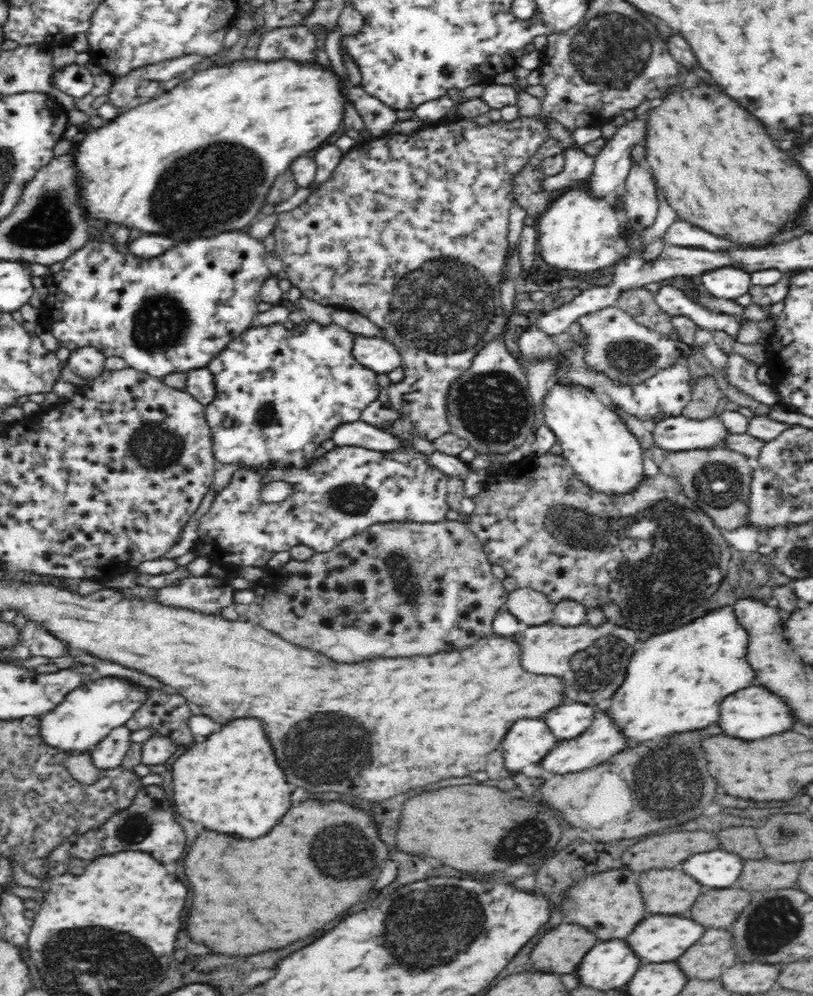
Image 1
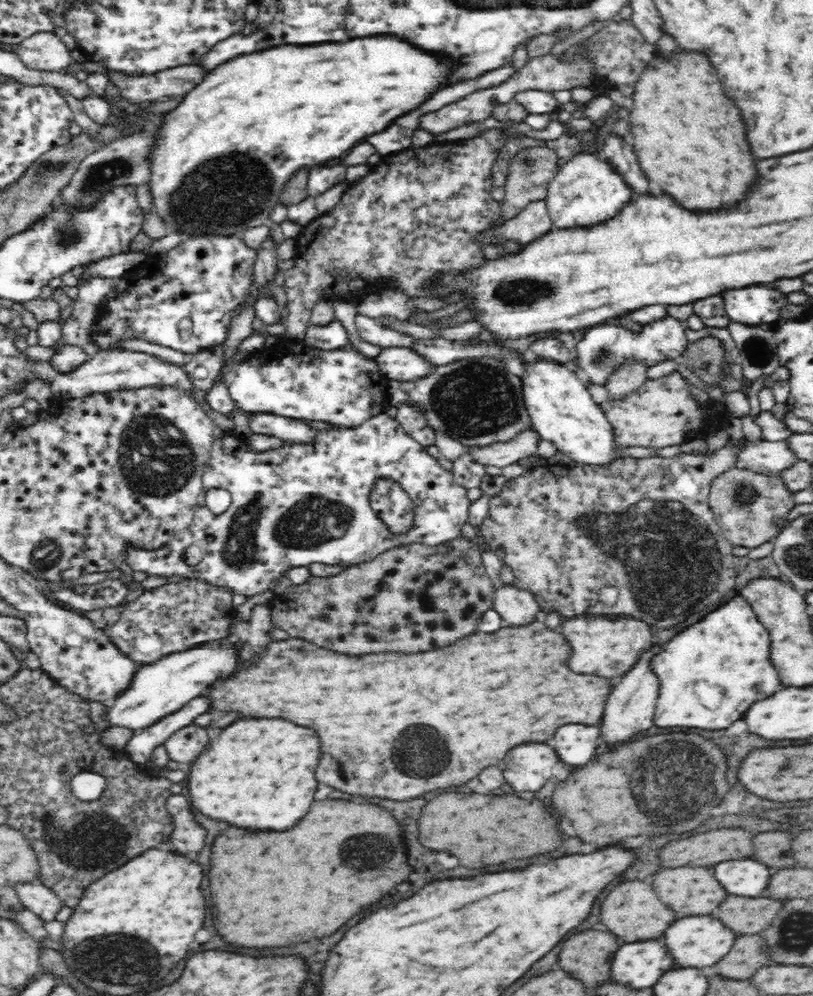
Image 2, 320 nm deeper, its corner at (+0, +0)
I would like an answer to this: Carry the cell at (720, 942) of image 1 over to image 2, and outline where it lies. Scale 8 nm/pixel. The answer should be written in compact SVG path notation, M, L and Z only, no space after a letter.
M746 934L738 936L730 948L728 954L724 954L712 968L716 974L744 980L756 972L756 968L770 964L768 958L764 958L764 942L760 942L758 934Z

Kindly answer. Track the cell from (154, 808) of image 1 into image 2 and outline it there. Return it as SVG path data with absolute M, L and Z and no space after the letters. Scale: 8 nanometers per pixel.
M171 795L166 800L166 809L172 817L172 830L164 844L170 844L170 850L180 856L188 852L198 852L204 846L206 830L198 826L192 818L190 806L186 804L184 795Z

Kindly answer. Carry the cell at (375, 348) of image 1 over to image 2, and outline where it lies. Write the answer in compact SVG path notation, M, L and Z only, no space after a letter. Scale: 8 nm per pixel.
M384 347L375 361L388 380L406 382L430 373L430 364L407 347Z

